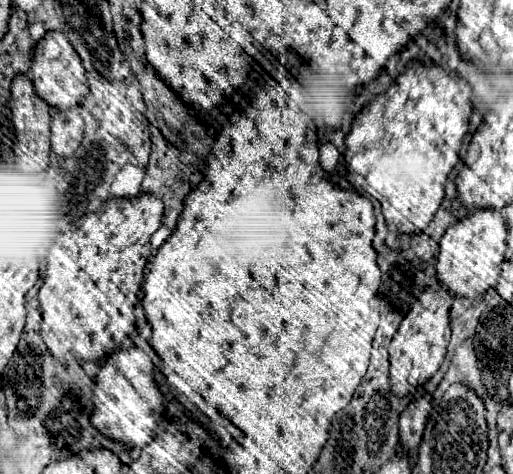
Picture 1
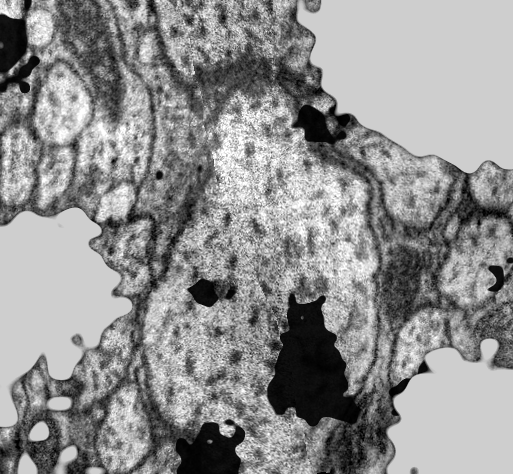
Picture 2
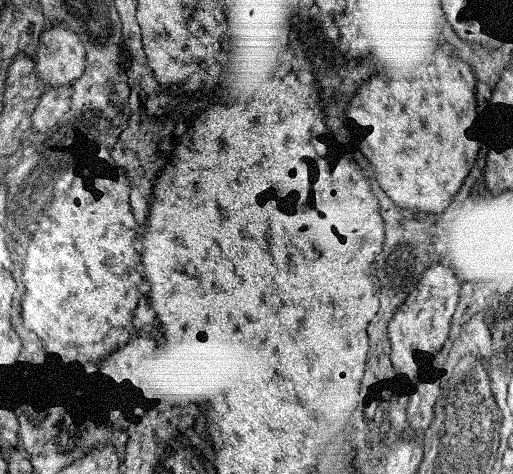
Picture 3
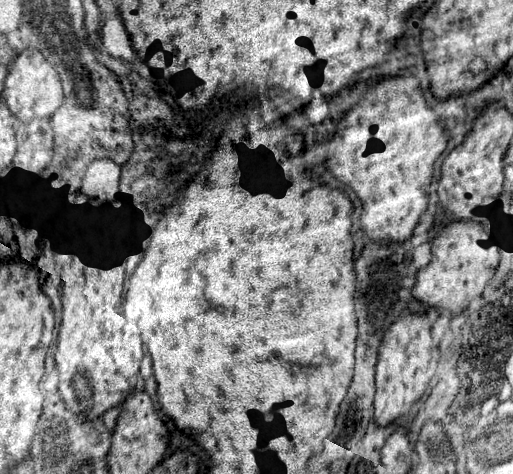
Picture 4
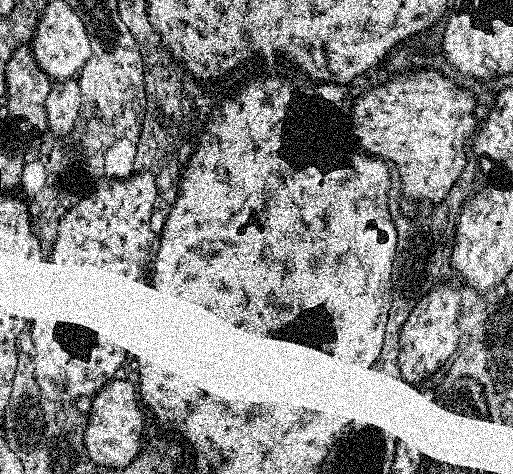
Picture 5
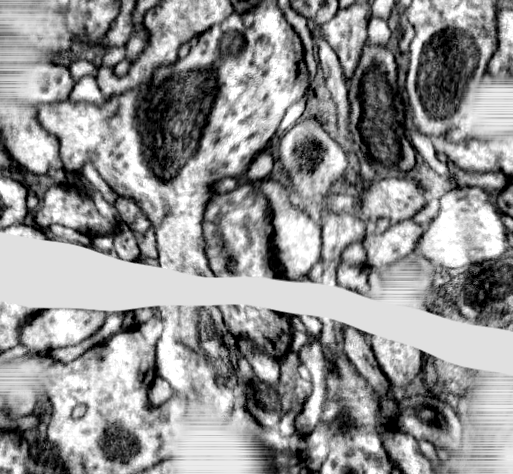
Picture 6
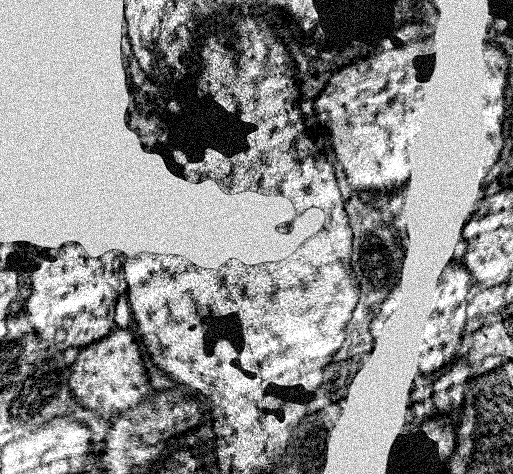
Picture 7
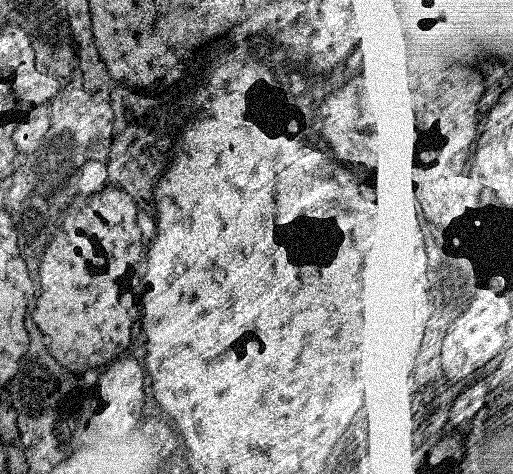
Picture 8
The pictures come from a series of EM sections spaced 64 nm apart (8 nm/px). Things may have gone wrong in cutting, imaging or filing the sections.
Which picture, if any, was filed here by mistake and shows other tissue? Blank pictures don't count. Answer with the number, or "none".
6

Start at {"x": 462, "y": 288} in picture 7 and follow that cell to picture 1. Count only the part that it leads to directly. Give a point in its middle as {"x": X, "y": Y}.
{"x": 417, "y": 350}

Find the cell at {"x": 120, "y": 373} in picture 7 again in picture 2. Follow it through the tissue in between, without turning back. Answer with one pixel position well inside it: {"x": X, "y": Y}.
{"x": 123, "y": 439}

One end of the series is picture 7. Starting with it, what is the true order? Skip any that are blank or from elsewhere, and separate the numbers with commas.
7, 3, 8, 1, 5, 2, 4

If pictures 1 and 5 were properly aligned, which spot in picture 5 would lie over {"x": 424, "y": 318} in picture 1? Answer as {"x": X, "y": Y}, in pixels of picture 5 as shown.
{"x": 435, "y": 301}

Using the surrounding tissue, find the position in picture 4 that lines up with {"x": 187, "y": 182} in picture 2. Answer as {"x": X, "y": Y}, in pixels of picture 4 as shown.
{"x": 170, "y": 169}

